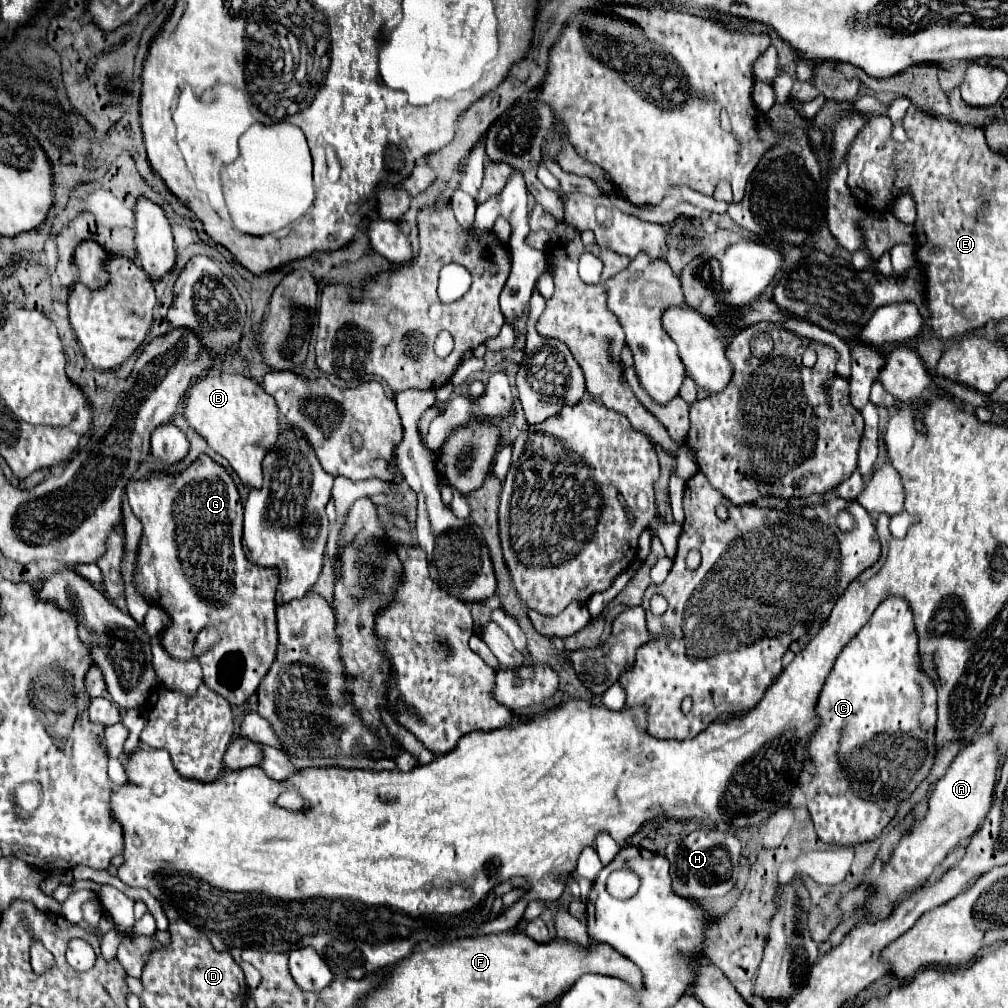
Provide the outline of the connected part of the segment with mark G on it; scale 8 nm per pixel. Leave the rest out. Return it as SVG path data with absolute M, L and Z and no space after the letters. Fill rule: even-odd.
M202 455L184 473L172 475L150 475L142 481L130 481L126 487L128 503L132 513L142 521L142 539L138 549L138 571L136 585L140 593L152 599L170 615L170 627L162 633L162 643L166 651L178 659L192 657L192 639L204 627L218 623L228 625L224 637L214 643L206 653L200 655L200 665L204 673L204 683L222 695L228 703L240 705L250 695L256 693L260 681L268 673L276 659L278 631L274 617L274 593L278 585L276 569L262 569L250 563L242 549L242 501L238 489L228 475L228 471L216 465L208 455Z

